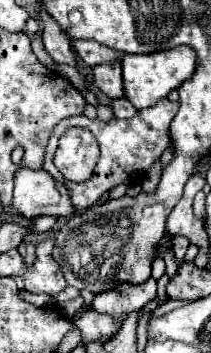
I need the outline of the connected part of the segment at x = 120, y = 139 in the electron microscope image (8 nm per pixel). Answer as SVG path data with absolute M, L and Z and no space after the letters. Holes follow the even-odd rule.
M160 99L154 107L142 109L138 111L138 115L134 115L134 119L110 119L110 121L100 121L100 119L88 119L86 115L76 115L70 119L62 119L62 123L58 123L46 143L46 157L44 157L44 165L42 171L50 173L56 181L64 183L72 195L72 203L76 209L90 209L104 193L108 193L112 187L122 185L122 183L138 183L142 181L144 175L148 175L150 167L160 159L160 155L166 149L172 149L172 137L170 137L170 123L176 115L176 111L180 109L180 103L172 103L170 99ZM68 127L86 127L92 131L92 135L98 139L100 143L100 159L98 165L94 169L94 175L84 181L84 183L70 183L68 179L64 179L60 175L60 171L54 167L52 159L54 159L54 151L58 145L60 135L68 129Z

